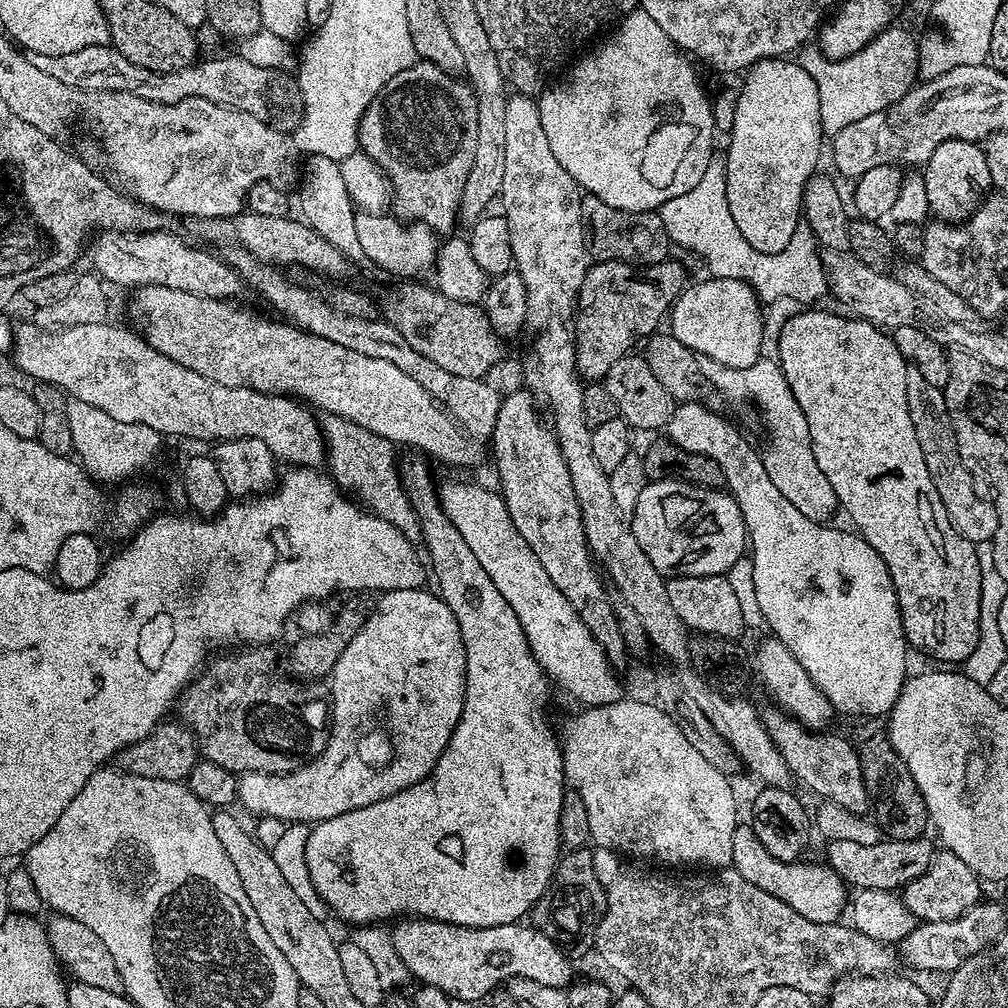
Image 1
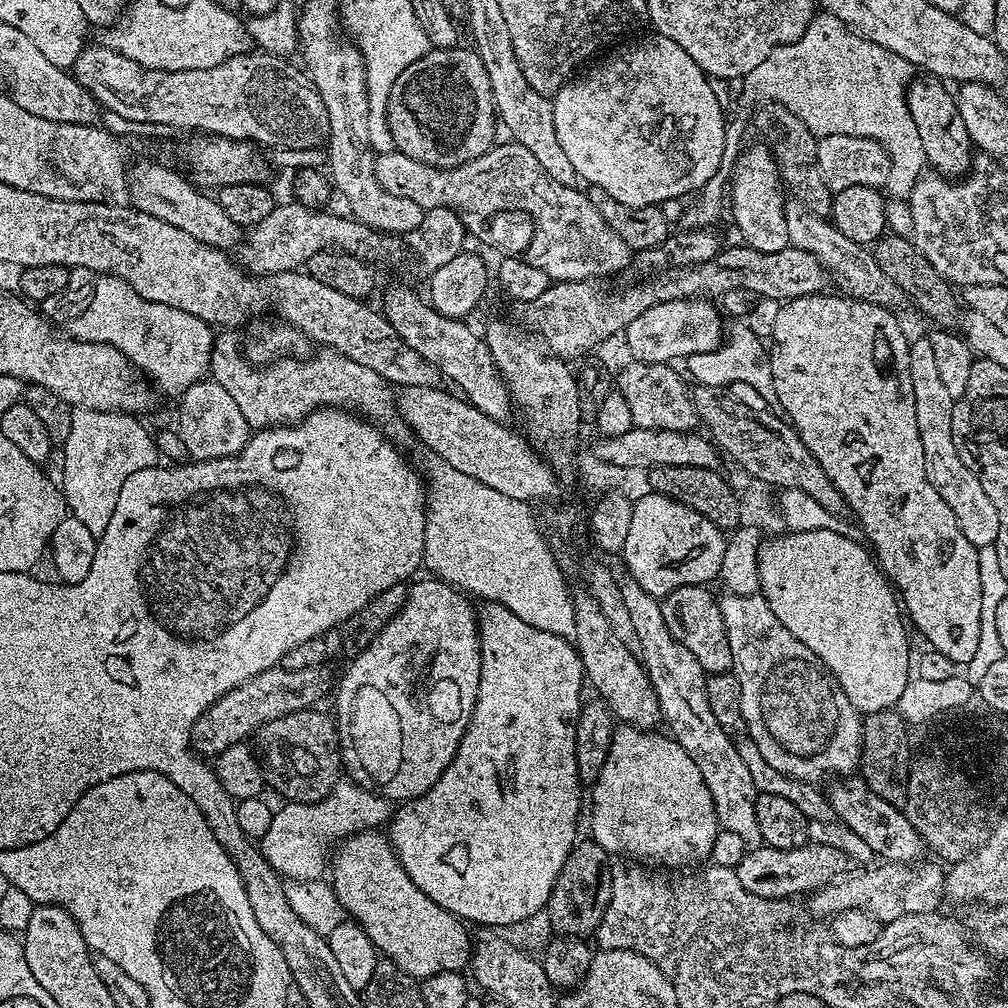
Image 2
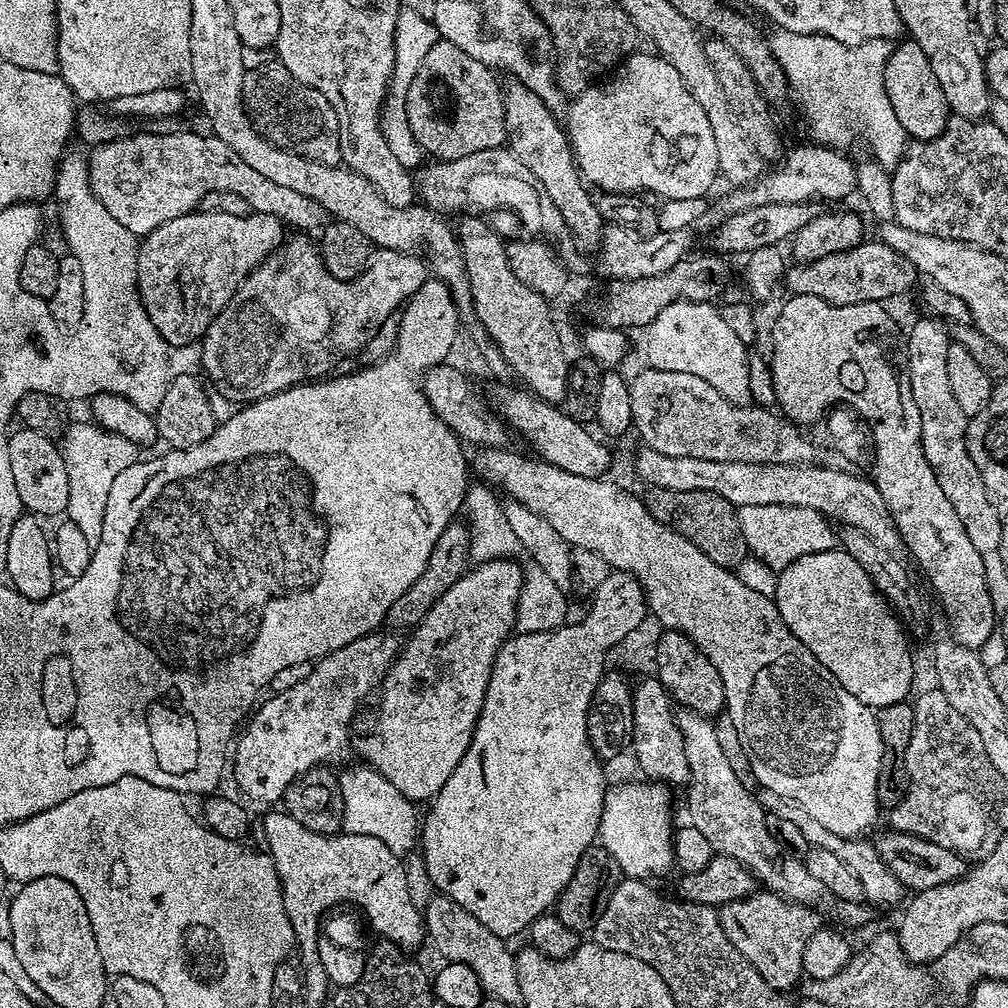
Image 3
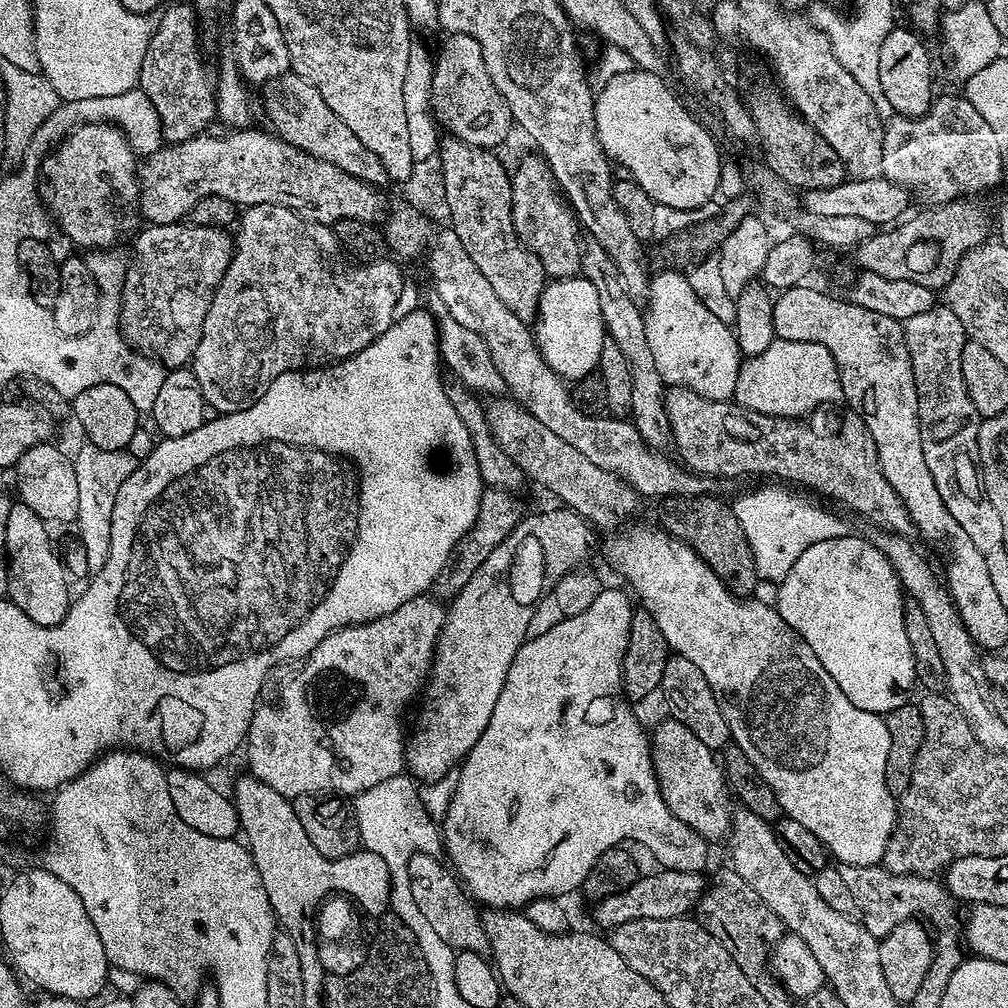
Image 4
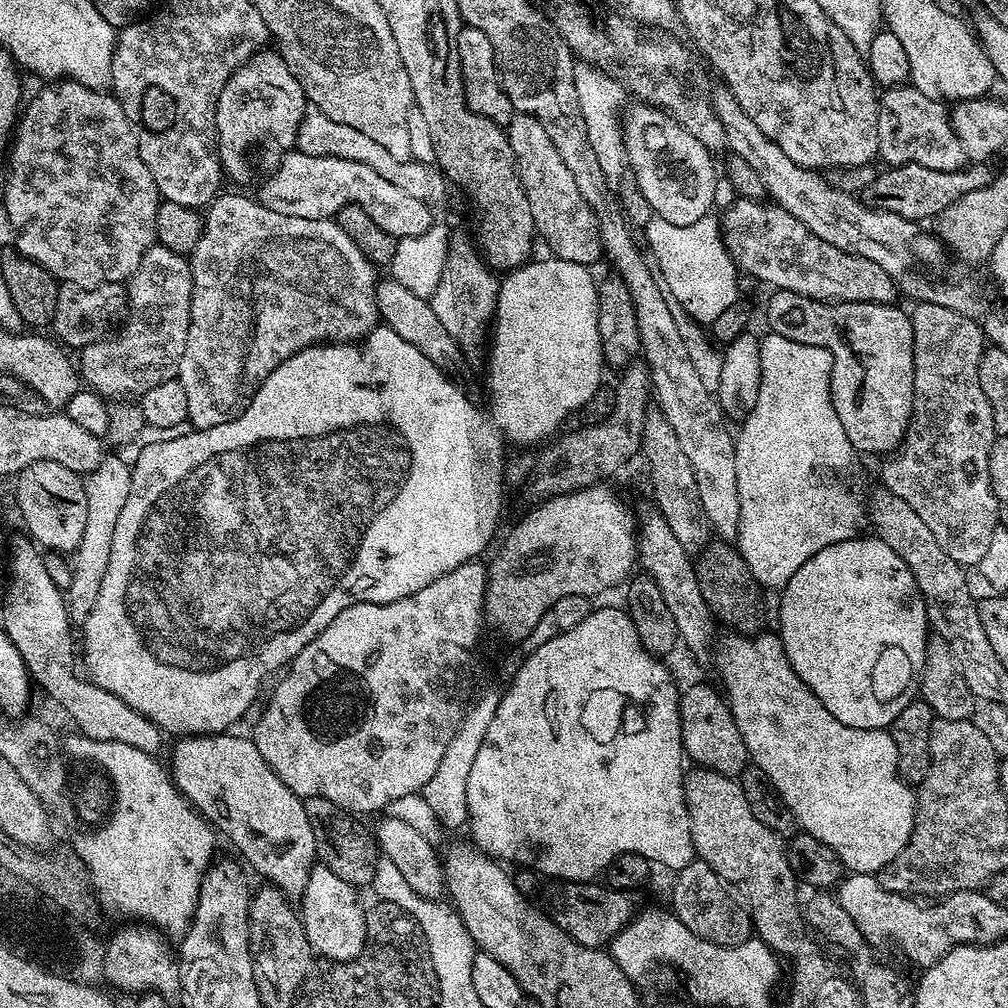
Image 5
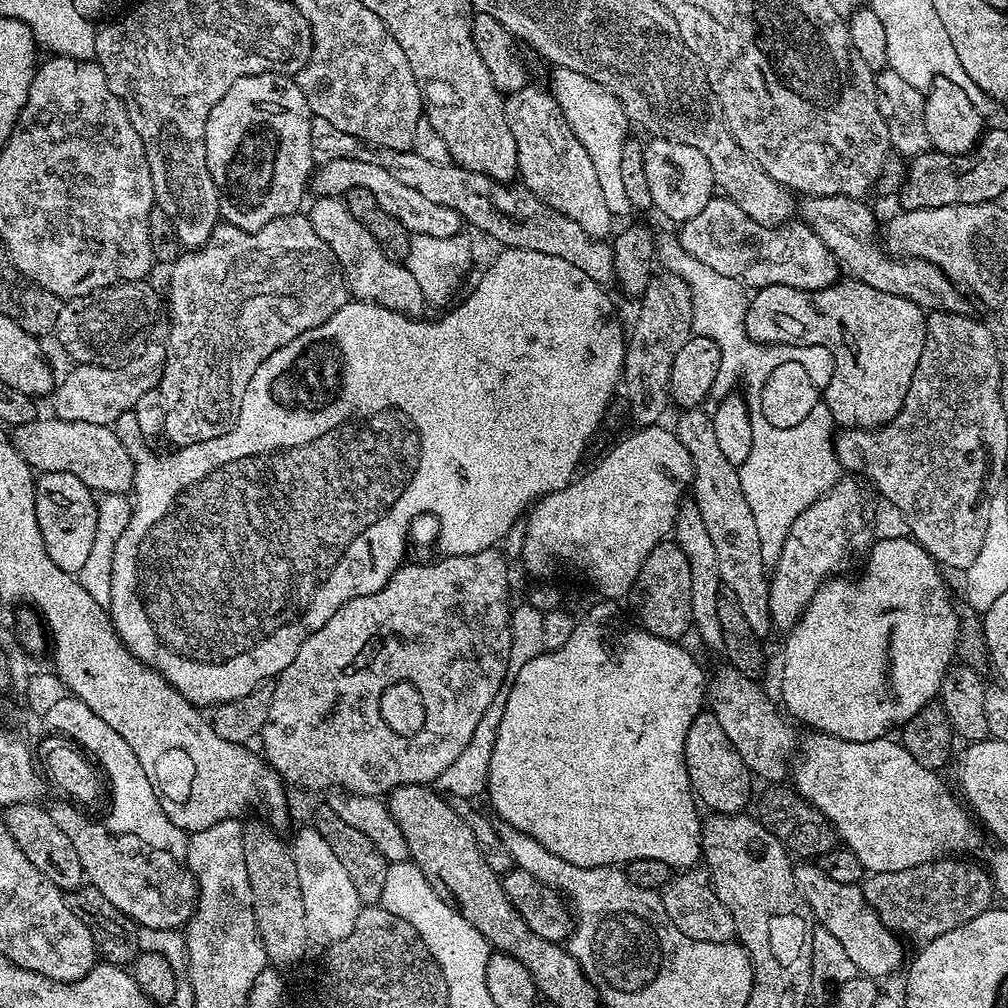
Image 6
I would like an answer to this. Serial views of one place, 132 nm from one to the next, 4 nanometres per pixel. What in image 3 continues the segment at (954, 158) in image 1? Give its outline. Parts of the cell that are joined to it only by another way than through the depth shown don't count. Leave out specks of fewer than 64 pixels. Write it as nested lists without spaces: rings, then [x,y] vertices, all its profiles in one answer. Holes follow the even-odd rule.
[[[904,38],[889,51],[884,85],[898,122],[902,122],[905,133],[913,141],[933,140],[944,132],[950,119],[950,109],[946,94],[942,94],[942,86],[938,86],[938,78],[934,78],[934,70],[930,70],[926,54],[922,54],[922,46],[910,38]]]

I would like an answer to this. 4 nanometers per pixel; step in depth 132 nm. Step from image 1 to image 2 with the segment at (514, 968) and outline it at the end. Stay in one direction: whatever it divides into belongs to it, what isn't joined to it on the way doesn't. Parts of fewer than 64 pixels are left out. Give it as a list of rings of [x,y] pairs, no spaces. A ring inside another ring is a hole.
[[[383,831],[357,832],[355,836],[347,837],[335,845],[336,853],[332,856],[332,876],[330,883],[341,900],[347,915],[362,928],[368,930],[370,942],[374,942],[377,953],[383,959],[389,960],[398,970],[416,977],[417,981],[425,980],[430,974],[443,972],[464,972],[469,967],[473,937],[468,937],[469,929],[465,921],[459,920],[454,914],[442,910],[438,902],[426,898],[414,882],[410,882],[410,874],[402,866],[392,842]]]

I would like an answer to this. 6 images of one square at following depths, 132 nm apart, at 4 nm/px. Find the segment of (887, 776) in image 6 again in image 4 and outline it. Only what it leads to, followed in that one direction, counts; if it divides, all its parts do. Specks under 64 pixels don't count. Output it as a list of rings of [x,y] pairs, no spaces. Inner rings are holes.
[[[636,524],[633,528],[625,530],[621,536],[616,536],[608,544],[608,556],[612,559],[612,564],[624,575],[624,580],[629,584],[631,595],[638,601],[639,607],[658,622],[658,630],[662,630],[662,638],[666,638],[669,649],[675,655],[682,658],[690,658],[702,674],[706,674],[706,682],[710,682],[710,690],[714,690],[714,698],[722,710],[722,714],[728,723],[728,734],[731,743],[736,744],[754,762],[754,770],[762,774],[766,786],[774,790],[774,794],[780,803],[780,811],[794,822],[802,822],[810,834],[814,834],[824,843],[825,849],[830,853],[833,861],[850,866],[870,866],[880,864],[884,858],[884,851],[888,849],[888,839],[892,836],[892,831],[896,828],[896,810],[898,807],[897,797],[886,790],[886,754],[890,754],[890,730],[886,730],[886,719],[883,715],[858,710],[846,694],[833,680],[829,680],[824,673],[823,666],[814,658],[814,650],[806,646],[806,642],[789,626],[782,618],[782,614],[771,603],[763,604],[757,598],[745,598],[736,596],[732,591],[710,570],[710,566],[701,556],[696,553],[686,542],[682,542],[676,536],[671,536],[665,532],[663,527],[647,528],[644,524]]]

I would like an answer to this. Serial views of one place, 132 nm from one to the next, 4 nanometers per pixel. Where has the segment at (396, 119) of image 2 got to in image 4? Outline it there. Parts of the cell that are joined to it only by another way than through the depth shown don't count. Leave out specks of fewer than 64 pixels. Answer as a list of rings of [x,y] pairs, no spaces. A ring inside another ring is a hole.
[[[457,32],[443,37],[444,45],[434,56],[432,85],[429,90],[430,112],[435,123],[451,139],[461,140],[475,148],[499,149],[499,144],[514,128],[512,111],[502,98],[498,86],[490,82],[490,73],[486,71],[486,61],[482,59],[482,46],[470,38],[470,34]]]

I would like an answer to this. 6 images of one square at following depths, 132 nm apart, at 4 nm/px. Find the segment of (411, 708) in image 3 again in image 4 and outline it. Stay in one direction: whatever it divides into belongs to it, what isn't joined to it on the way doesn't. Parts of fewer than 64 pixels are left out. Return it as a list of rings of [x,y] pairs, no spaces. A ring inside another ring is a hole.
[[[556,506],[560,508],[552,508],[549,512],[540,512],[537,516],[525,515],[521,519],[514,531],[502,542],[502,546],[498,546],[498,550],[494,550],[494,554],[490,554],[490,558],[486,558],[486,562],[482,562],[482,566],[478,566],[478,574],[474,574],[474,578],[470,578],[470,582],[466,582],[466,586],[462,586],[462,590],[457,596],[452,597],[447,605],[444,613],[444,625],[438,634],[438,642],[436,643],[436,653],[432,655],[432,670],[428,674],[427,681],[422,689],[422,700],[424,696],[424,705],[420,708],[420,725],[416,729],[409,731],[406,736],[404,746],[404,763],[407,771],[411,773],[417,781],[431,782],[441,780],[443,776],[449,775],[463,761],[464,757],[470,754],[470,750],[474,746],[474,742],[478,742],[478,738],[482,738],[482,730],[486,730],[486,722],[490,722],[490,714],[494,710],[494,706],[498,703],[498,694],[502,694],[502,686],[506,686],[506,674],[510,674],[510,662],[514,662],[514,654],[518,654],[520,645],[528,639],[528,627],[530,626],[530,614],[534,614],[536,604],[540,597],[545,595],[546,588],[544,583],[555,582],[567,576],[569,572],[579,569],[580,564],[588,556],[588,551],[592,548],[592,532],[587,520],[573,512],[567,506]]]

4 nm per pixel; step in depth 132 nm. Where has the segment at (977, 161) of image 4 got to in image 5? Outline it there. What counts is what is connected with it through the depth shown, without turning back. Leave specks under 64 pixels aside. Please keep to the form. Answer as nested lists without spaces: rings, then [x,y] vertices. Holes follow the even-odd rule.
[[[911,86],[885,88],[879,93],[878,103],[878,156],[888,166],[897,164],[921,164],[930,166],[930,170],[961,171],[969,163],[962,142],[958,142],[958,134],[952,125],[950,108],[947,103],[922,94],[922,90]]]

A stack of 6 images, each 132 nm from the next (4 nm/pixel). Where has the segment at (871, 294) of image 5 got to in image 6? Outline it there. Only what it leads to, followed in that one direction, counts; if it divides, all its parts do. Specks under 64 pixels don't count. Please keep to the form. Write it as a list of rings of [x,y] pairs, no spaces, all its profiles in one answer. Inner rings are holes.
[[[714,198],[710,202],[706,202],[706,206],[702,206],[702,214],[694,214],[694,218],[685,220],[679,225],[680,230],[678,230],[678,237],[684,250],[694,258],[701,260],[706,266],[710,266],[711,269],[718,271],[719,274],[734,278],[741,286],[747,286],[752,290],[759,290],[765,288],[765,286],[794,286],[794,290],[806,290],[809,292],[810,290],[822,290],[826,286],[836,283],[837,280],[841,279],[842,268],[835,254],[821,242],[818,238],[818,234],[814,234],[807,224],[803,222],[797,224],[797,228],[788,228],[792,226],[773,226],[771,224],[756,222],[754,218],[750,218],[750,214],[746,214],[746,210],[738,210],[738,206],[734,201],[727,198]]]

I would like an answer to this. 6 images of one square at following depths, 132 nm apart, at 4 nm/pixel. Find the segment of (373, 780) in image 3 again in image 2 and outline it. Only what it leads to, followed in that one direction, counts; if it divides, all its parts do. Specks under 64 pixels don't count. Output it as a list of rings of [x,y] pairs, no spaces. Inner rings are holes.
[[[347,778],[337,780],[332,793],[316,804],[284,802],[281,805],[280,809],[277,807],[273,811],[270,828],[258,840],[258,847],[268,865],[285,881],[307,878],[308,852],[355,836],[357,832],[383,829],[394,812],[393,805],[383,796],[374,794]]]

